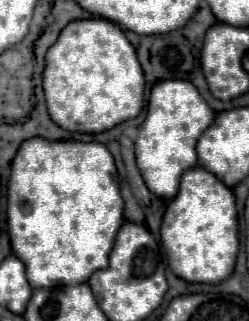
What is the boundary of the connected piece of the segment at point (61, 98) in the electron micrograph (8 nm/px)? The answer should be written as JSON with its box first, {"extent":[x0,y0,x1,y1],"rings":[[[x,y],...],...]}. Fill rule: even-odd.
{"extent":[43,17,145,133],"rings":[[[101,17],[69,21],[45,55],[43,93],[47,111],[67,131],[101,133],[137,117],[143,109],[143,91],[145,79],[135,47],[113,21]]]}

